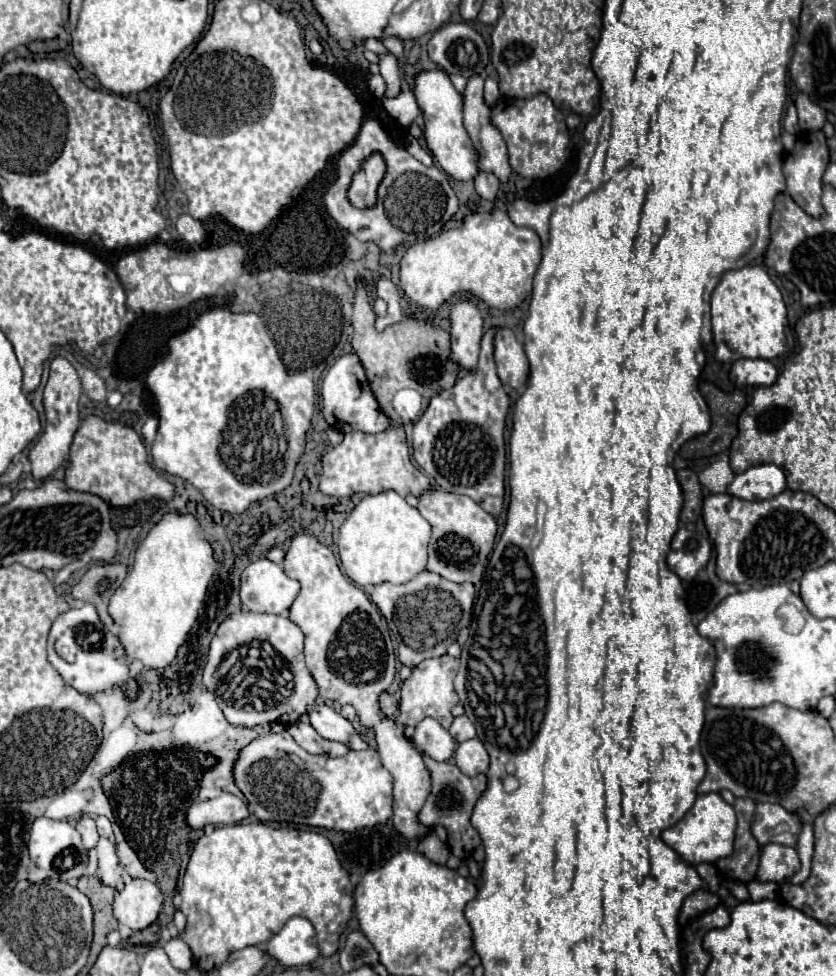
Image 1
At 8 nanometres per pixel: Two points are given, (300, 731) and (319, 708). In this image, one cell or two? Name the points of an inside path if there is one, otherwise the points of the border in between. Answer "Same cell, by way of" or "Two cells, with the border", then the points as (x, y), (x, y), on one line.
Two cells, with the border (310, 723), (312, 728), (322, 738), (346, 743), (350, 750)

